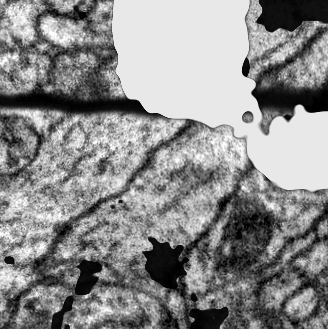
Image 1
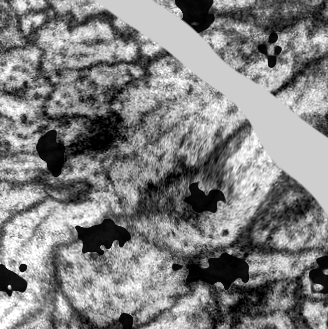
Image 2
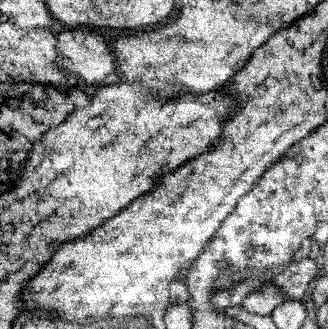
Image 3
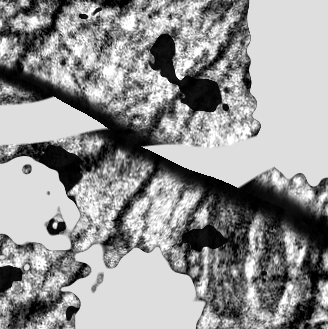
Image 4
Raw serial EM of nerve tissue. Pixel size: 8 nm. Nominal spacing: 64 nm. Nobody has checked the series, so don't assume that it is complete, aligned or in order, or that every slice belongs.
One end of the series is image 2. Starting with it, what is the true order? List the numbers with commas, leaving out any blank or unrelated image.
2, 3, 1, 4

